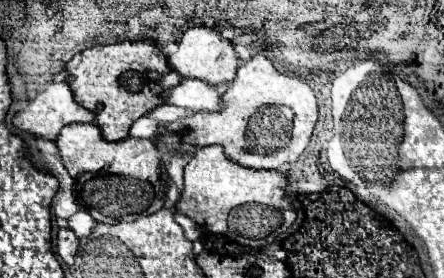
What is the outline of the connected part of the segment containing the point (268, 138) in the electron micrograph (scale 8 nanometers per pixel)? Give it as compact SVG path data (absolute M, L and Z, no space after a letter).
M256 54L252 60L238 68L236 80L222 98L226 100L224 110L196 112L184 120L186 130L176 130L180 122L160 124L158 150L164 164L168 164L176 152L192 154L200 146L222 144L226 156L238 160L238 164L248 168L274 170L296 162L306 150L318 120L316 96L312 88L300 78L278 72L264 54Z

